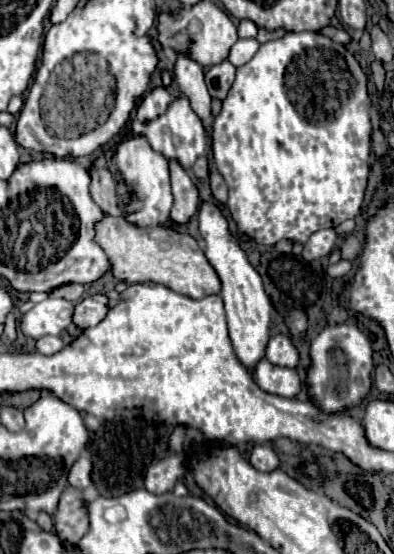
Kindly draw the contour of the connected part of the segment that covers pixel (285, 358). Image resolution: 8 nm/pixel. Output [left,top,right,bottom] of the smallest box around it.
[271,335,299,369]

